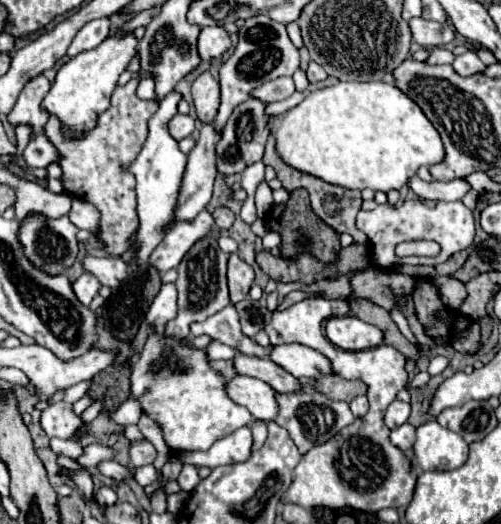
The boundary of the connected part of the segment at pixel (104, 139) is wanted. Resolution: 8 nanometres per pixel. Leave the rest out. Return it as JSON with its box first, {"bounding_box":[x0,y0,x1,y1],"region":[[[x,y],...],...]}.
{"bounding_box":[45,78,157,256],"region":[[[131,78],[125,86],[117,86],[113,96],[111,96],[111,106],[101,114],[97,116],[97,124],[95,128],[91,128],[89,132],[81,132],[81,134],[75,134],[71,140],[69,136],[63,132],[61,128],[61,120],[57,120],[57,116],[49,116],[47,124],[45,124],[45,136],[49,138],[49,142],[57,148],[57,154],[61,156],[61,170],[63,170],[63,176],[61,176],[61,184],[65,188],[65,192],[85,200],[85,202],[91,202],[99,214],[101,214],[101,220],[99,220],[99,230],[97,230],[97,240],[103,244],[103,250],[109,252],[111,256],[121,256],[127,248],[129,248],[129,240],[131,236],[135,234],[137,230],[137,214],[135,214],[135,180],[133,180],[133,174],[127,172],[127,168],[133,164],[133,160],[137,158],[145,138],[147,138],[147,120],[151,114],[157,112],[157,100],[141,100],[137,98],[135,90],[137,90],[137,84],[139,84],[139,78]]]}

